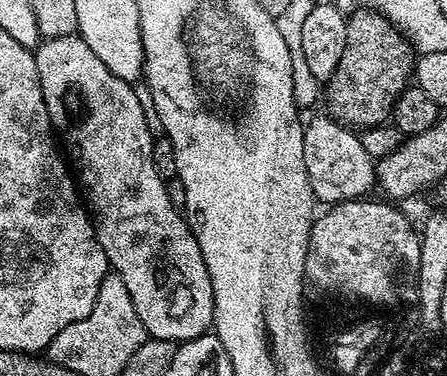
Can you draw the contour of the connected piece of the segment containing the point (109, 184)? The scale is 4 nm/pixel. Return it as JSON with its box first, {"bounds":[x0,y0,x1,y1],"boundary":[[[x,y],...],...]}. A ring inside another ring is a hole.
{"bounds":[33,34,213,342],"boundary":[[[76,34],[42,39],[33,57],[39,70],[39,82],[43,86],[43,102],[47,102],[49,121],[63,144],[65,139],[67,152],[69,147],[72,167],[79,177],[84,199],[91,209],[97,241],[99,246],[103,246],[103,254],[107,254],[110,269],[119,278],[123,278],[123,286],[127,286],[127,294],[131,294],[139,322],[143,322],[146,333],[154,340],[184,342],[206,335],[213,326],[211,278],[207,274],[199,242],[195,242],[182,209],[175,207],[171,198],[167,198],[166,180],[155,170],[155,132],[149,129],[145,108],[133,89],[136,87],[130,81],[113,74],[103,62],[99,62],[91,46],[87,46],[87,42],[83,42],[83,38]]]}

